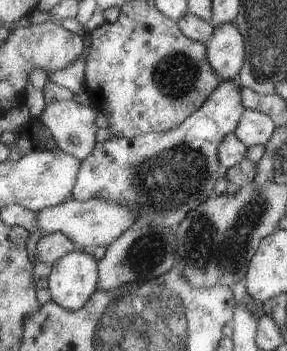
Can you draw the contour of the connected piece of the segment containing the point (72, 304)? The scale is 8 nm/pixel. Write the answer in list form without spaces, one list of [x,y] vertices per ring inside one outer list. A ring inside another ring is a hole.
[[[80,249],[68,252],[56,265],[48,281],[54,300],[68,311],[76,311],[87,305],[98,289],[99,269],[96,259]]]

